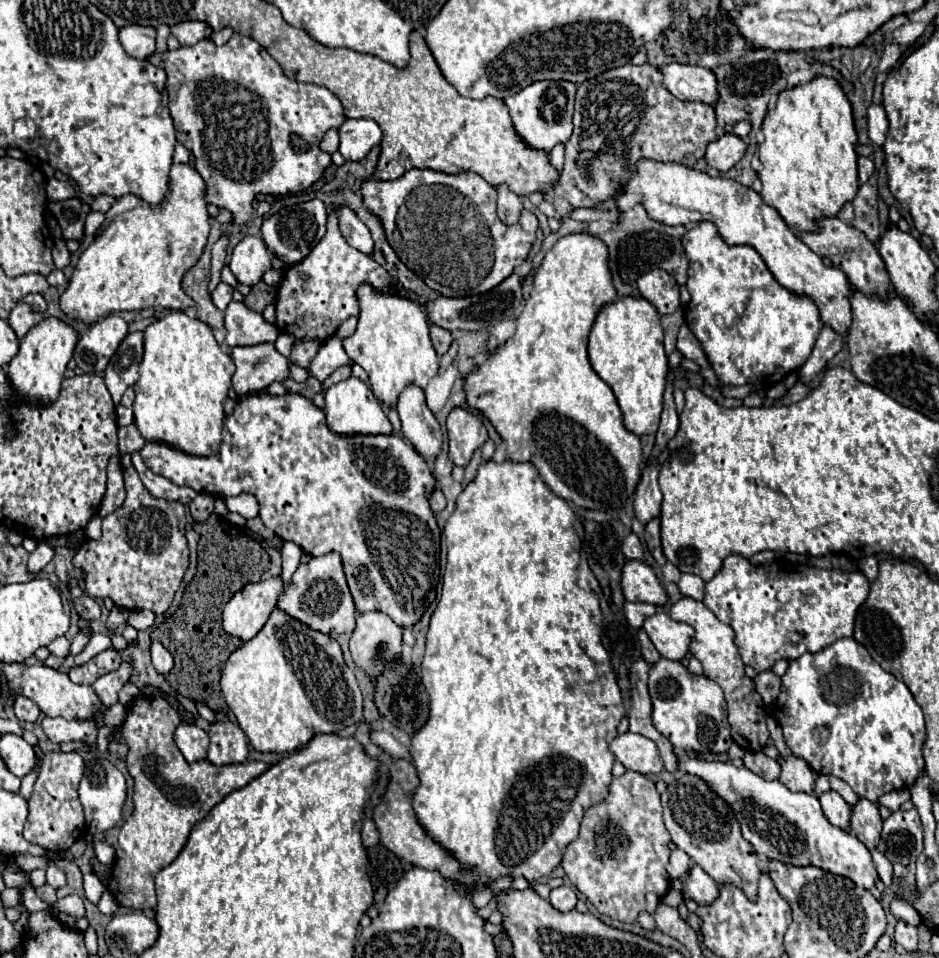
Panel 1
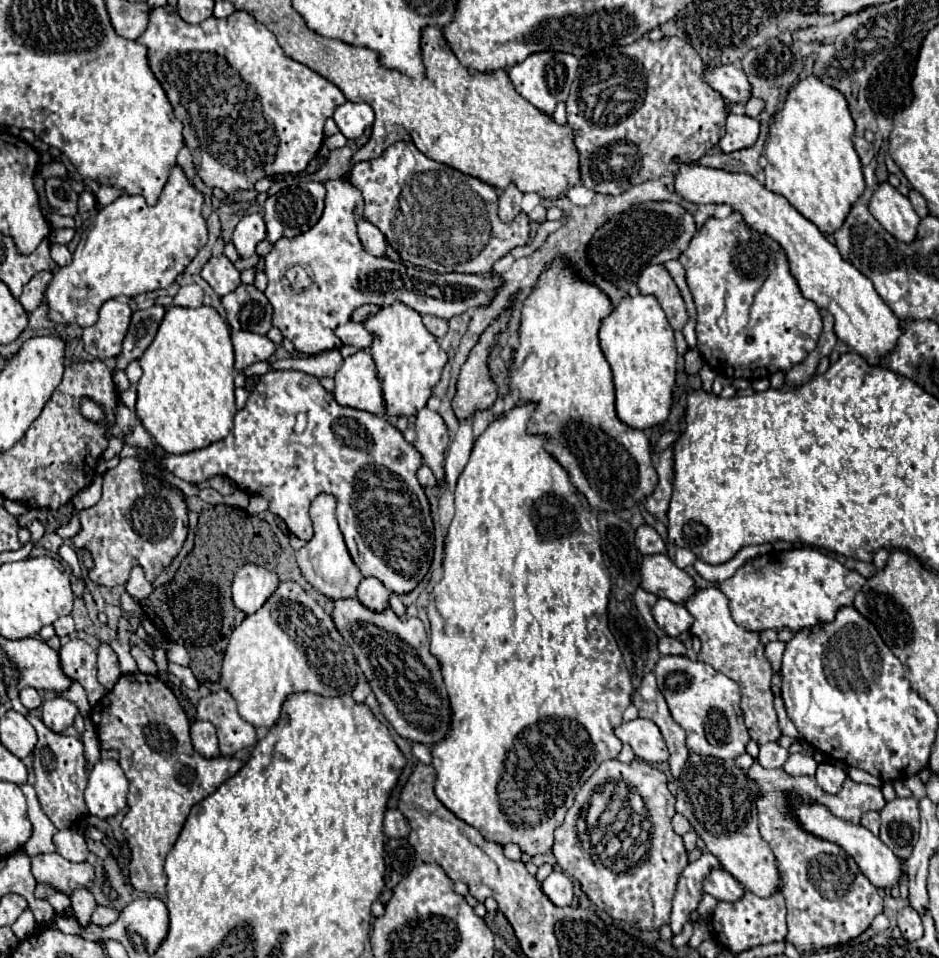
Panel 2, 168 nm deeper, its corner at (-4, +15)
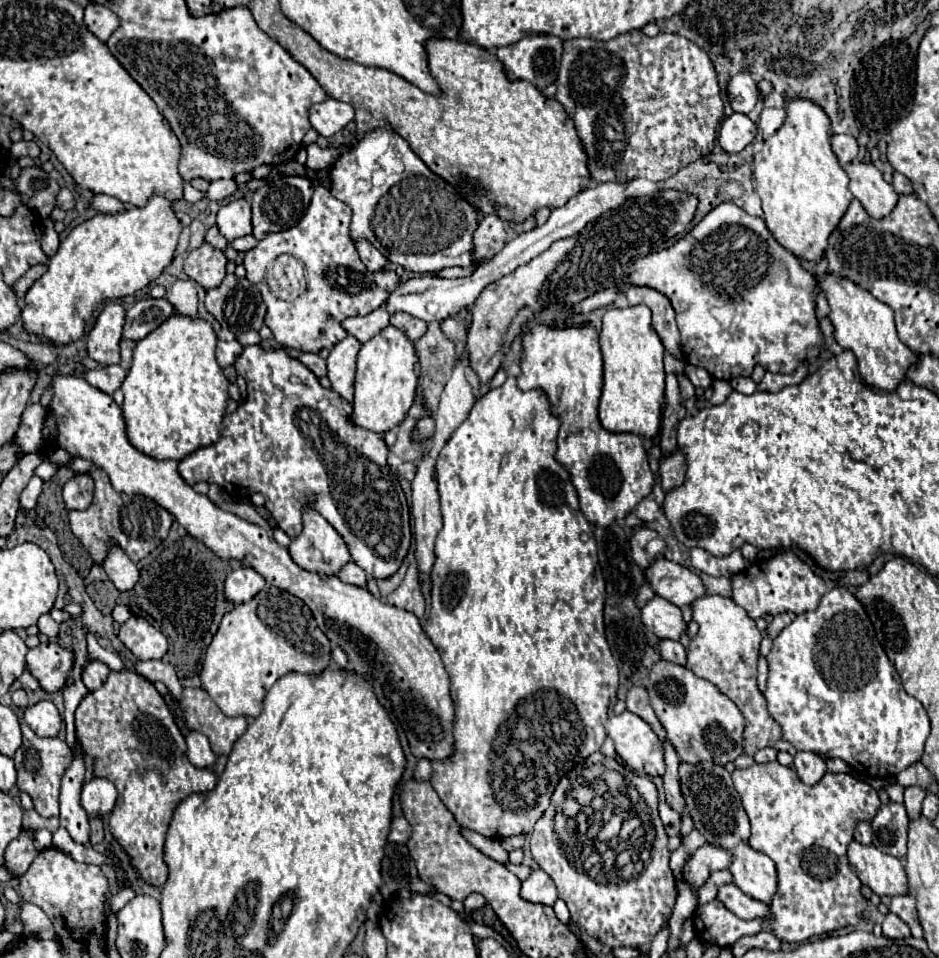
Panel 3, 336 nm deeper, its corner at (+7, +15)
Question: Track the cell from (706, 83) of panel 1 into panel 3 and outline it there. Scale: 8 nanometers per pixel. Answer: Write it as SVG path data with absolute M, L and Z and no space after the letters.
M748 71L736 73L734 77L728 79L726 85L726 95L736 113L750 113L758 101L758 89L756 81L750 77Z

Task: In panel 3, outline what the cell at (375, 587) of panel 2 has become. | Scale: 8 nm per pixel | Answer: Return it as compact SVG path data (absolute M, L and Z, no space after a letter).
M352 561L342 567L342 571L338 573L338 577L340 577L340 581L356 585L356 587L366 587L366 581L368 581L364 569L360 569L358 565L354 565Z

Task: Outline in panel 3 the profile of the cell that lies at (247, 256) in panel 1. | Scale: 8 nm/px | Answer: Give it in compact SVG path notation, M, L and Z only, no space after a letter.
M244 199L232 201L224 205L218 211L218 229L222 237L232 243L238 237L252 233L252 221L250 221L250 205Z

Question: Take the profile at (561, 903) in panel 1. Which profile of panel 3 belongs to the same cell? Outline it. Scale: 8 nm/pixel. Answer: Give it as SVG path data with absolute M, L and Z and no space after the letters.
M534 869L530 873L530 877L522 883L520 895L522 895L522 899L526 899L530 903L540 903L540 905L554 905L558 899L554 881L542 869Z

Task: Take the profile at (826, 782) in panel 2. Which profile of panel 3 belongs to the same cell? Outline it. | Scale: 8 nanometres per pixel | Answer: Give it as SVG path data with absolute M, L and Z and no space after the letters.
M798 751L794 757L794 767L796 773L800 775L800 779L806 785L816 785L824 773L826 773L826 763L820 755L816 753L808 753L808 751Z

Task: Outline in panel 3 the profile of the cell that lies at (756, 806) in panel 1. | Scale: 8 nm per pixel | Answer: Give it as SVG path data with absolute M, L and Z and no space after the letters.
M852 841L848 847L848 861L858 879L876 895L894 897L906 893L906 873L896 857L878 851L874 845L860 845L858 841Z

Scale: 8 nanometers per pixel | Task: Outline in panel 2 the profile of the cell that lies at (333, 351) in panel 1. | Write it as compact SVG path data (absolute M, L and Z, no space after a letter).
M349 321L345 325L341 325L339 329L335 329L337 337L347 343L347 345L353 345L353 347L359 347L359 349L369 349L371 343L373 343L373 337L371 333L363 327L363 323L355 323L355 321Z

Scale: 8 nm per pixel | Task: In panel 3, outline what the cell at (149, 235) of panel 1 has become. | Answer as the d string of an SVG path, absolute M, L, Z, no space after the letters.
M152 195L148 199L148 205L142 209L130 207L116 215L100 213L80 223L60 243L58 253L48 261L48 271L28 289L26 309L22 311L26 329L36 333L42 339L54 341L56 345L66 345L66 343L80 339L84 335L84 325L88 317L94 313L94 309L100 303L108 299L120 299L126 295L134 295L136 291L144 289L146 285L150 285L152 281L160 277L160 273L170 265L174 257L180 233L182 233L182 223L176 217L172 201L158 197L158 195Z

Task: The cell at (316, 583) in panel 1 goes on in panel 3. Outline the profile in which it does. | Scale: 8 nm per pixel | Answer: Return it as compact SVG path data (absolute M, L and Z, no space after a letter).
M308 499L304 503L304 527L302 527L302 533L292 539L292 545L288 547L290 549L290 557L296 565L300 565L302 569L310 571L310 573L316 573L320 577L334 577L340 573L340 569L350 561L350 553L348 553L348 547L344 543L344 539L336 533L336 529L320 515L316 513L312 501Z

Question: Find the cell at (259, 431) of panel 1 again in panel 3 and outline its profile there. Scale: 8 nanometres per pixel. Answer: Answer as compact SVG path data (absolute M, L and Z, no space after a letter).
M250 345L250 347L244 347L244 353L236 359L234 363L234 369L240 377L246 379L246 391L248 391L248 397L246 401L234 411L228 415L228 419L224 419L222 423L222 433L220 433L220 441L216 441L214 445L210 447L200 447L196 449L194 453L186 455L180 463L178 463L178 473L182 475L182 479L188 483L188 485L194 485L198 481L206 481L206 483L216 483L218 487L222 487L228 495L232 497L238 497L238 499L248 499L252 493L262 493L266 497L266 509L270 511L270 515L276 519L278 527L288 535L288 537L296 537L300 533L300 507L304 503L306 497L314 497L314 507L320 511L320 515L324 519L328 519L328 523L340 533L340 537L346 541L348 549L350 549L350 555L352 555L352 561L356 565L360 565L370 577L374 579L388 579L392 577L402 561L406 559L408 555L408 549L410 549L410 543L412 543L412 531L410 531L410 509L408 509L408 503L406 503L406 497L404 497L404 491L400 487L400 481L396 477L396 473L390 469L388 465L388 445L384 443L382 435L378 433L372 433L368 429L360 429L358 425L352 425L352 405L348 401L344 401L340 395L336 395L334 391L330 389L324 389L320 383L318 383L318 377L308 369L304 367L298 359L292 359L284 349L262 349L260 345Z

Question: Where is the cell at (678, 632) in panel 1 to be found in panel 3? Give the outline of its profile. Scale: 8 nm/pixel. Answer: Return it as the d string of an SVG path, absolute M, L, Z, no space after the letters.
M654 597L652 601L648 601L642 609L642 617L644 627L658 639L680 639L680 635L686 631L682 611L662 597Z

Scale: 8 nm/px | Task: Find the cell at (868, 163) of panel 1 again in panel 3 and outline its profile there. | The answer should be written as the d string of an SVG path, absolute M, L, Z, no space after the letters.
M834 135L832 149L842 165L848 165L858 157L858 143L852 135Z

